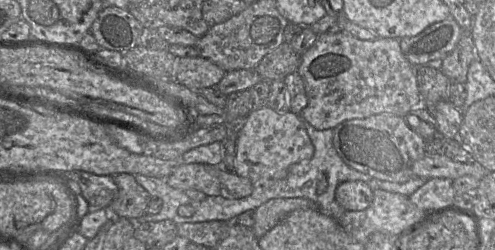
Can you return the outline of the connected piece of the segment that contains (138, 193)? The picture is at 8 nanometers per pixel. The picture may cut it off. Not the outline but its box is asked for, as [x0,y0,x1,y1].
[108,174,150,219]

